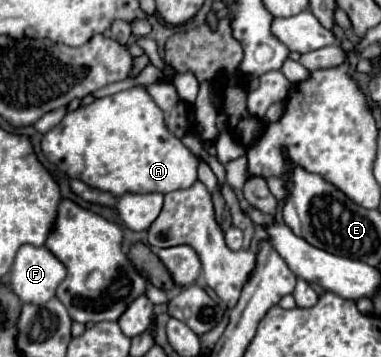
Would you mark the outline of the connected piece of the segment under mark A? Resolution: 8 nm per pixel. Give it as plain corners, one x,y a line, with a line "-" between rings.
134,86
122,90
118,94
98,98
94,104
68,112
58,126
48,130
42,138
42,154
70,178
82,178
88,186
98,186
98,190
106,190
114,196
126,194
126,190
134,190
134,194
148,192
174,192
180,188
188,188
196,182
198,156
194,156
182,140
174,138
162,120
162,110
154,106
154,100
146,94
142,86

